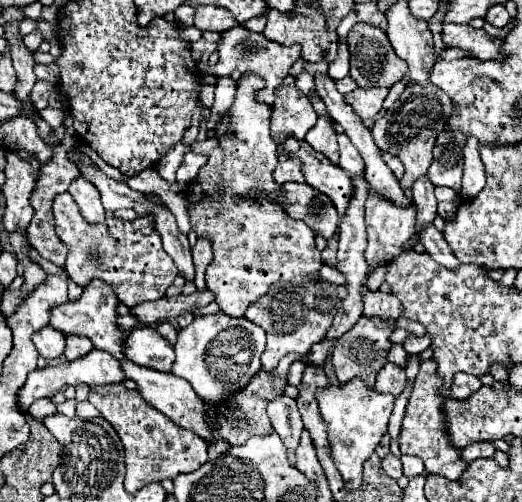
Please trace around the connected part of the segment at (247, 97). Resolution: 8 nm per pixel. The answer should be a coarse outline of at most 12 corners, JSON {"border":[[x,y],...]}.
{"border":[[242,76],[232,134],[194,142],[186,188],[206,286],[242,318],[272,284],[320,280],[312,230],[272,176],[272,108]]}

